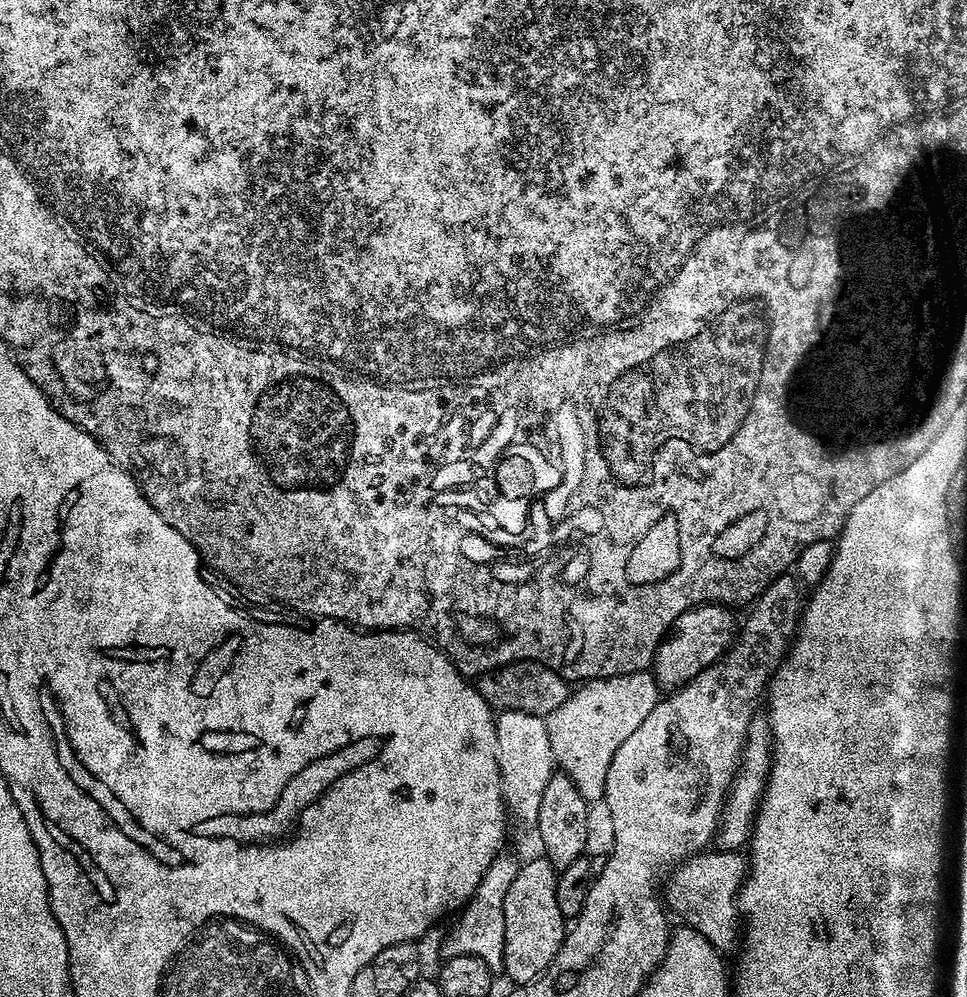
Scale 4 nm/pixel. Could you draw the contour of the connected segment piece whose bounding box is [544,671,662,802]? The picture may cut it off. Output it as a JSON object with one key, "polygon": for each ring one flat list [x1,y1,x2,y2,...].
{"polygon":[[651,671,586,680,577,690,569,691,566,702,546,716,546,734,550,734,550,750,559,771,565,772,578,786,587,802,603,801,606,774,614,754,662,699,662,689]]}

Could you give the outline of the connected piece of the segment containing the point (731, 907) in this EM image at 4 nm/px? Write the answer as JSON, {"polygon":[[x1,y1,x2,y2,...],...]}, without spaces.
{"polygon":[[705,850,689,856,666,881,667,907,682,916,687,927,698,930,698,934,709,940,721,954,728,954,732,947,735,949,742,936,740,908,734,902,740,870,742,866,736,856,727,856,719,850]]}

